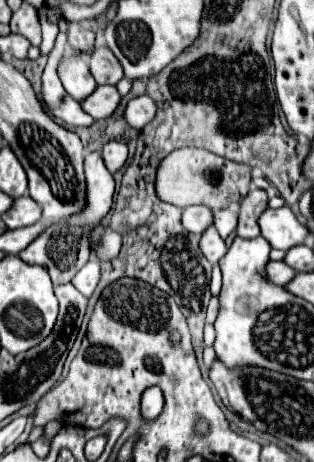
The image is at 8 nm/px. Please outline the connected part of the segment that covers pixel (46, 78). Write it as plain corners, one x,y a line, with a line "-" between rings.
61,20
58,27
59,34
55,41
55,48
51,50
45,72
43,72
45,106
51,112
51,116
59,118
61,122
65,122
69,126
93,126
93,122
95,122
93,116
83,112
81,104
65,92
65,88
57,76
57,64
61,62
61,56
68,51
66,22

